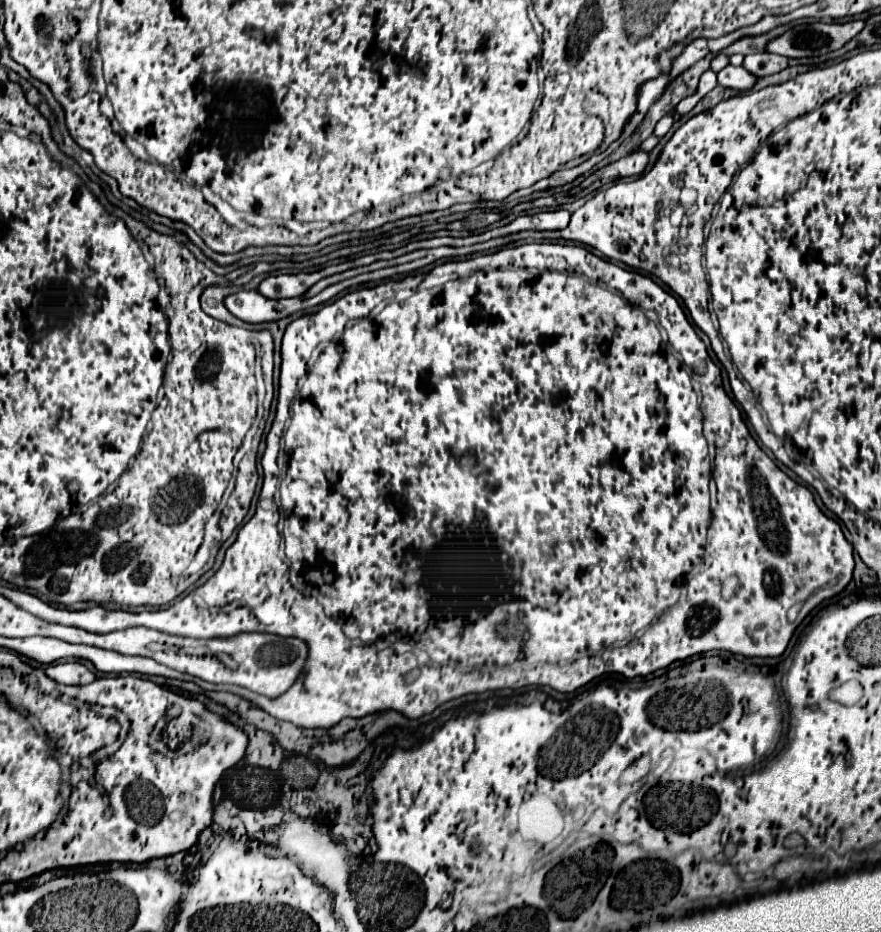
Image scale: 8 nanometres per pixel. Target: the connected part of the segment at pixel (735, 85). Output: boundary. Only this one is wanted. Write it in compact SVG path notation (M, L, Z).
M728 65L718 73L718 83L722 87L730 87L730 89L738 89L738 91L746 91L756 83L756 75L748 73L744 67L734 67Z

